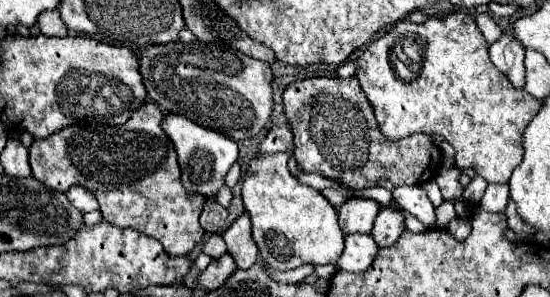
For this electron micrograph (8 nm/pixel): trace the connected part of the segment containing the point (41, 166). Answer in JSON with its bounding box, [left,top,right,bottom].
[30,101,204,257]

